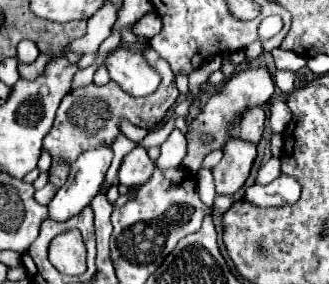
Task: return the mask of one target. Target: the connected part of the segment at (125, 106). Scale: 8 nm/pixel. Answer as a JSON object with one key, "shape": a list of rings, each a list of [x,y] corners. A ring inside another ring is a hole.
{"shape":[[[149,46],[147,48],[147,56],[149,56],[149,64],[161,74],[161,84],[159,88],[149,94],[147,98],[131,98],[131,94],[123,92],[115,82],[109,82],[105,86],[95,86],[95,84],[89,84],[85,88],[77,88],[73,92],[69,92],[63,100],[61,100],[61,106],[57,110],[57,118],[53,122],[53,128],[49,130],[49,134],[43,138],[43,148],[51,154],[53,158],[53,166],[51,166],[51,178],[49,178],[49,184],[35,192],[35,200],[39,204],[49,204],[51,198],[55,196],[55,192],[63,186],[63,182],[67,180],[69,176],[69,166],[63,166],[63,164],[57,164],[59,158],[67,160],[69,164],[75,162],[79,158],[81,152],[85,150],[91,150],[95,148],[97,144],[111,144],[115,140],[115,136],[119,134],[119,120],[121,118],[127,118],[129,122],[133,122],[135,126],[141,126],[141,128],[147,128],[151,130],[153,126],[157,126],[165,112],[173,106],[173,102],[177,100],[179,96],[179,90],[175,86],[175,74],[171,70],[171,66],[167,66],[167,60],[159,58],[159,54],[155,54],[155,50]]]}

